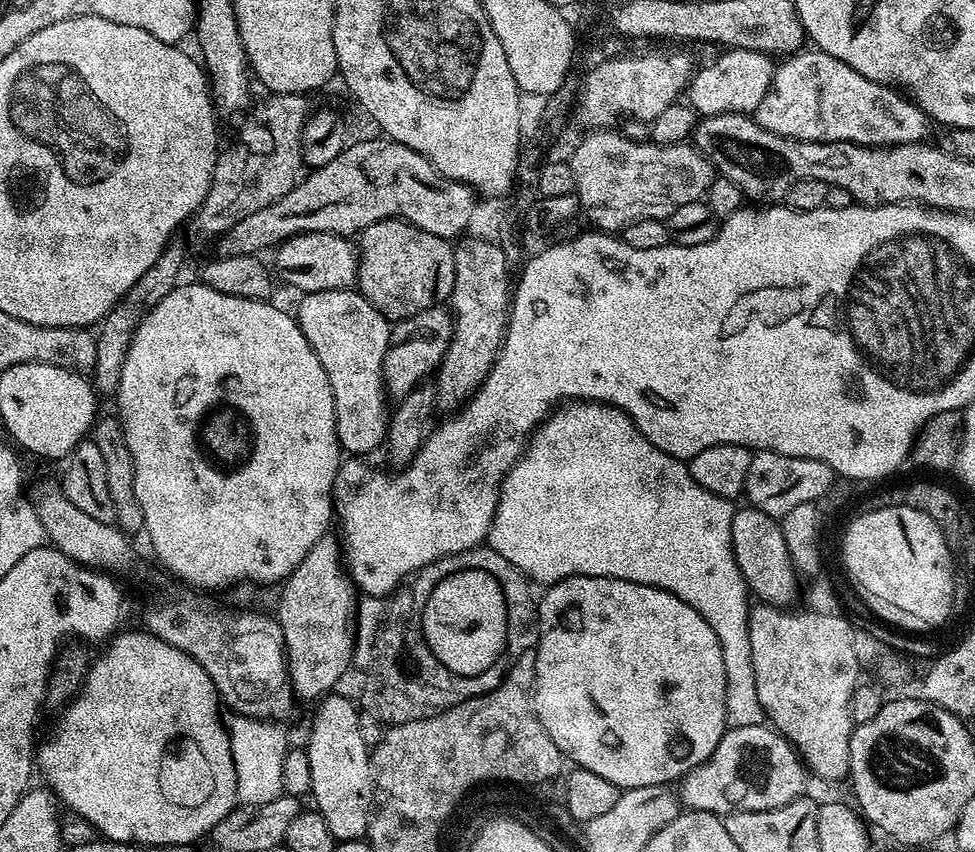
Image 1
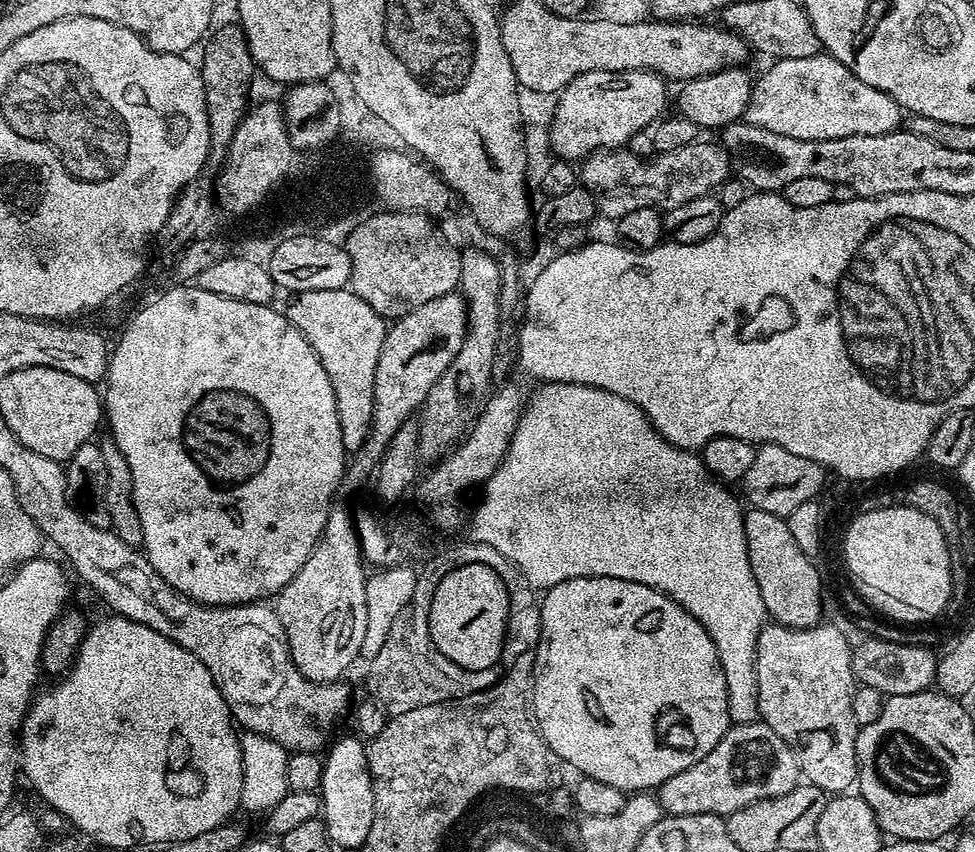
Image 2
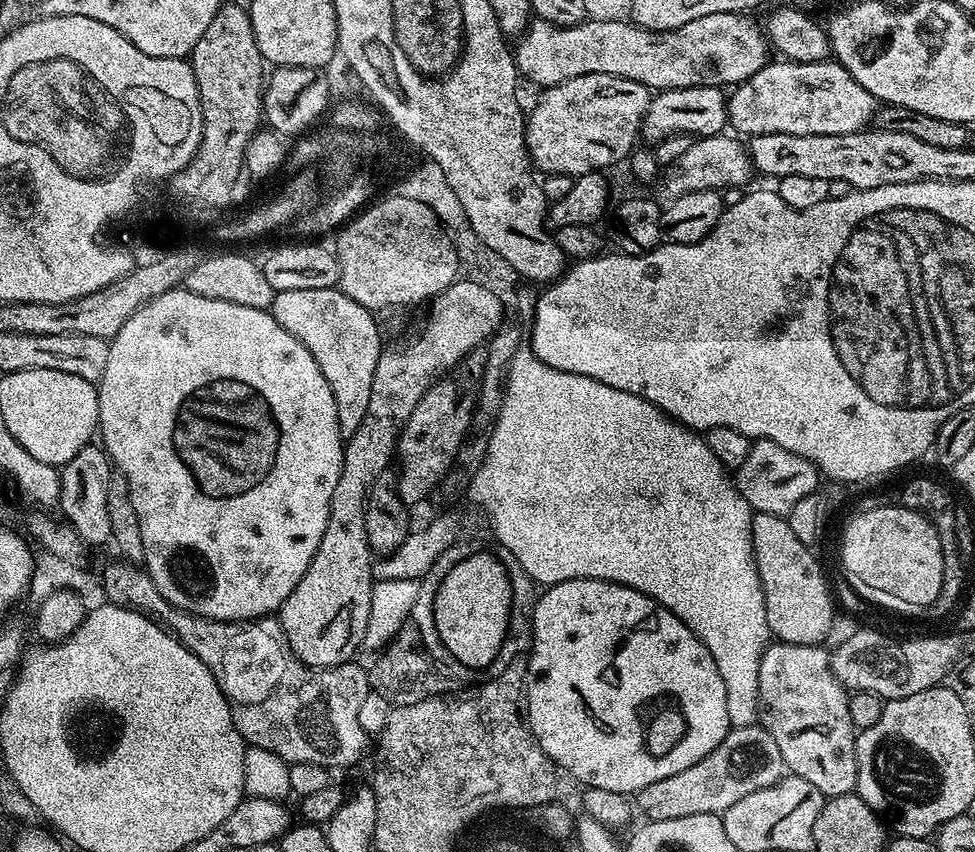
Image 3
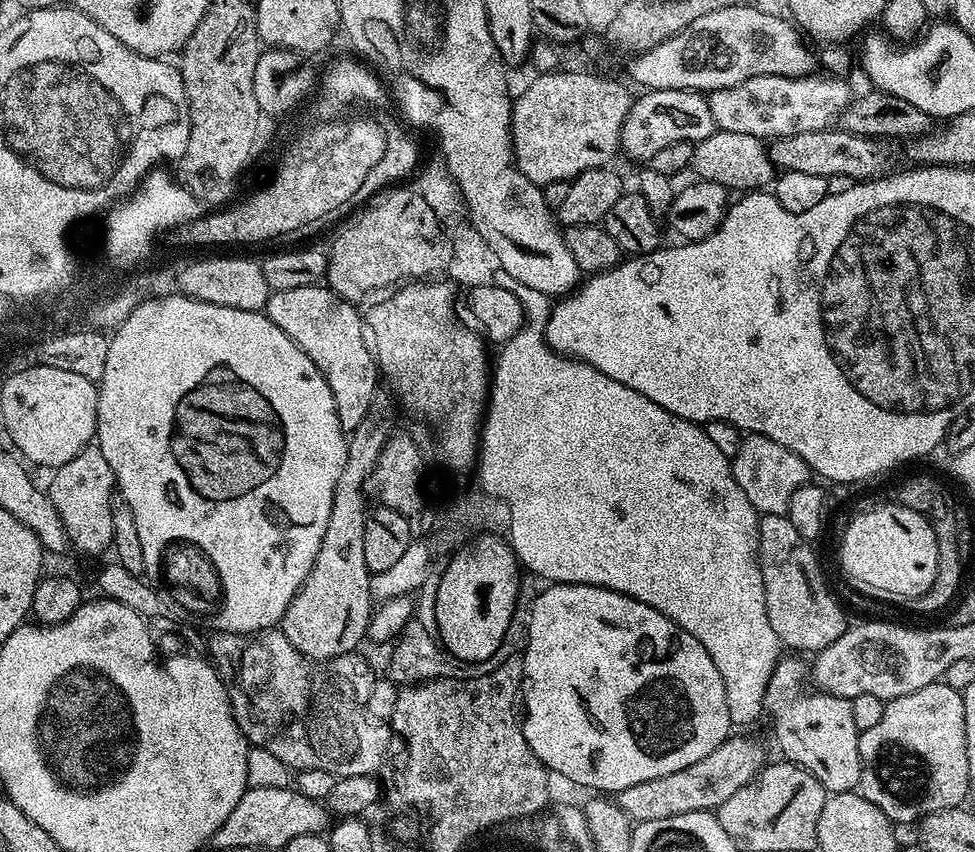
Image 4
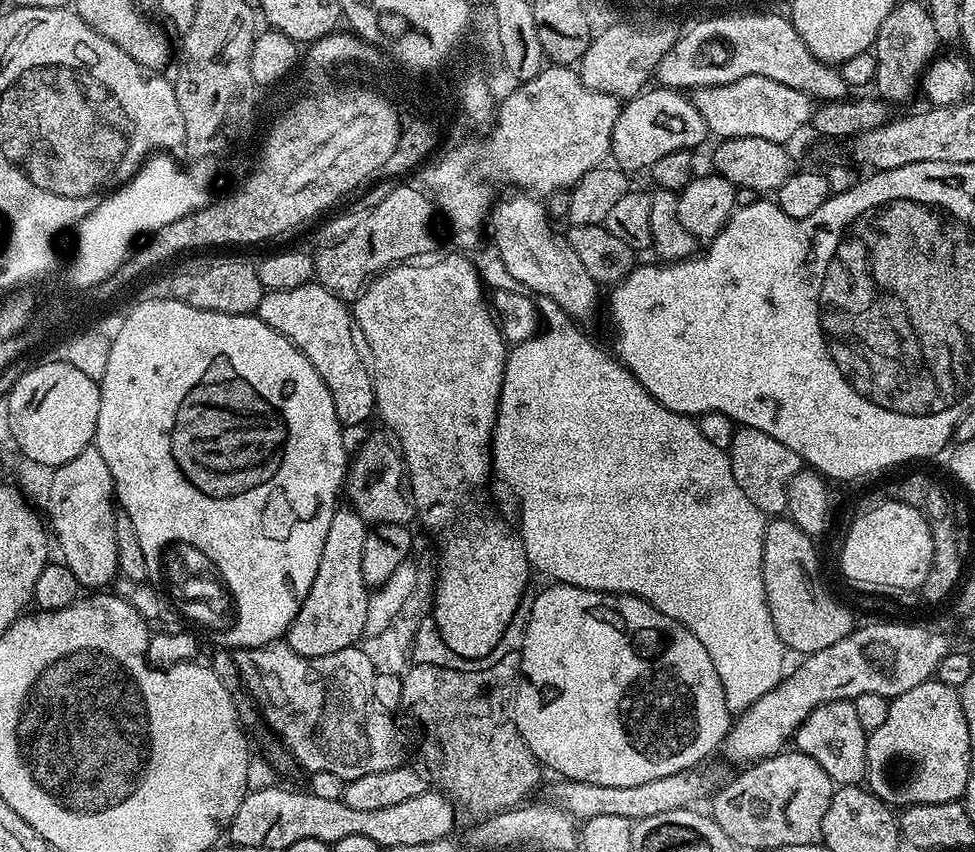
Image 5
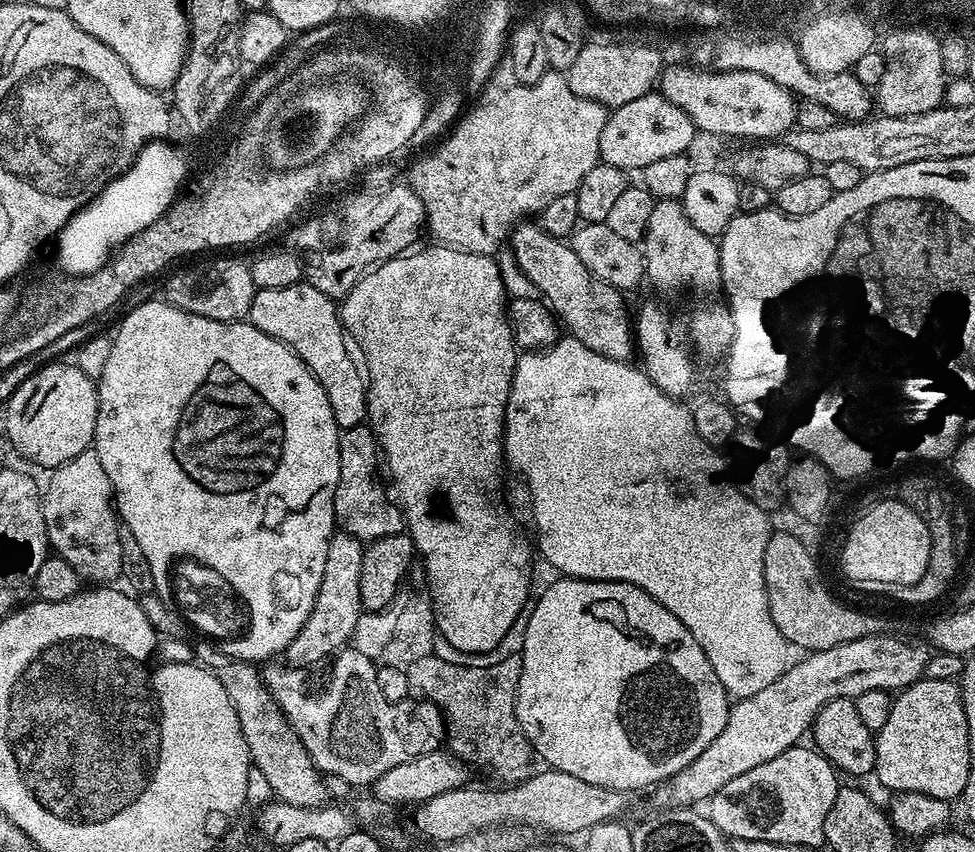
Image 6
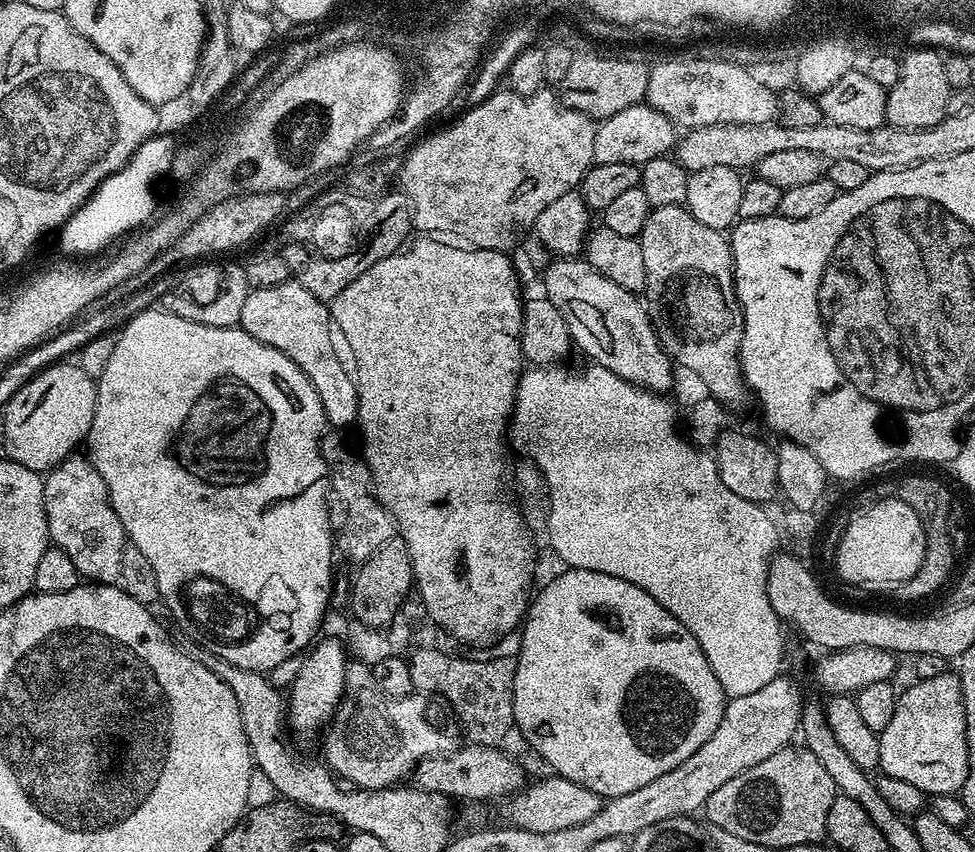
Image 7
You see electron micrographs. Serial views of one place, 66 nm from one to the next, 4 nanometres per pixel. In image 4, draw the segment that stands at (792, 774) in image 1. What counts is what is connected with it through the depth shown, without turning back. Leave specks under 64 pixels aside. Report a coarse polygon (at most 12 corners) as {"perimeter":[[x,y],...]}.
{"perimeter":[[729,735],[706,758],[614,799],[636,824],[712,812],[763,770]]}

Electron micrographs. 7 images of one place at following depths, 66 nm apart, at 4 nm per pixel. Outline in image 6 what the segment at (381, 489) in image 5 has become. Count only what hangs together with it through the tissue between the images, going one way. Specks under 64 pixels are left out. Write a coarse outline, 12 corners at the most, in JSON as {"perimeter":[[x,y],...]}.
{"perimeter":[[363,423],[340,433],[339,531],[361,542],[406,528]]}

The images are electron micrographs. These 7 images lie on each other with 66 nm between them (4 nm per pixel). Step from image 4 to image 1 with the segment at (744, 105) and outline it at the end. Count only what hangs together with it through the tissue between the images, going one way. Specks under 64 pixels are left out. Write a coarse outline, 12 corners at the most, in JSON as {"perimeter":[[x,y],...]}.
{"perimeter":[[819,50],[754,119],[795,140],[919,144],[927,114]]}

